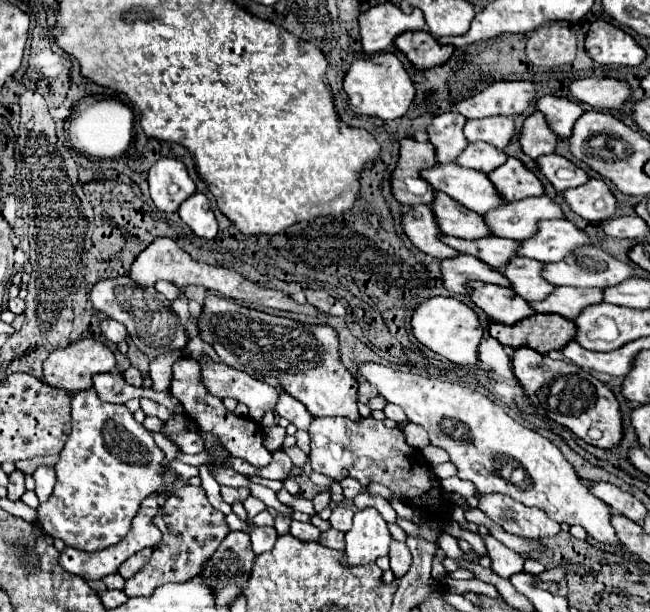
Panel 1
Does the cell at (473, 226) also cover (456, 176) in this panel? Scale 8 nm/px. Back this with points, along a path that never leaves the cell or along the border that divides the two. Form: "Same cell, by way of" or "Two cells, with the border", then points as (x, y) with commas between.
Two cells, with the border (434, 191), (449, 195), (451, 199), (463, 205), (464, 208), (483, 216)

